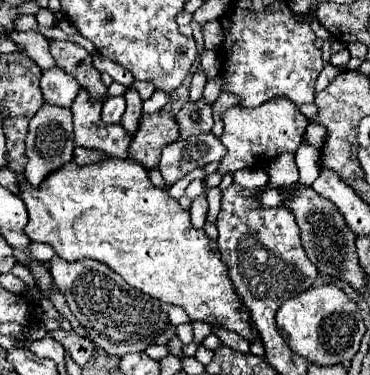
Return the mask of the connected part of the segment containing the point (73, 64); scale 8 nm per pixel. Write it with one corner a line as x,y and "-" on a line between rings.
49,40
51,56
55,58
57,66
71,74
81,88
89,92
91,100
105,100
107,98
107,86
101,82
101,76
97,68
93,66
91,56
77,44
71,42
59,42

